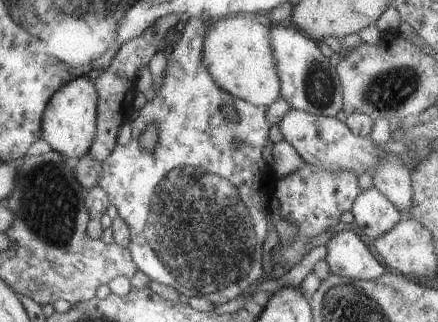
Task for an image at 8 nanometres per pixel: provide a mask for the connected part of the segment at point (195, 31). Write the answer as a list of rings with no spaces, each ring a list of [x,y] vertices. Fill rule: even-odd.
[[[187,18],[182,31],[178,34],[178,40],[172,47],[172,51],[167,55],[164,76],[158,89],[154,91],[155,97],[146,101],[143,107],[137,111],[137,117],[130,123],[130,140],[125,146],[116,145],[111,153],[100,161],[100,170],[96,179],[96,185],[99,186],[108,195],[108,203],[115,206],[118,216],[126,221],[130,231],[130,242],[127,249],[130,251],[132,260],[152,281],[169,285],[185,295],[185,297],[205,298],[212,304],[221,304],[230,299],[239,297],[253,281],[263,273],[261,257],[263,257],[263,242],[266,241],[265,233],[267,231],[268,201],[269,196],[272,198],[274,193],[274,183],[277,180],[274,170],[270,167],[263,157],[261,157],[261,148],[266,145],[268,140],[268,129],[270,128],[265,118],[266,108],[263,106],[254,106],[242,99],[233,97],[218,85],[215,85],[210,73],[203,67],[200,62],[202,56],[202,41],[207,29],[207,23],[200,18]],[[222,106],[231,106],[236,113],[234,120],[228,120],[227,116],[222,114]],[[154,124],[157,128],[158,142],[150,149],[144,150],[138,142],[141,132],[148,126]]]

